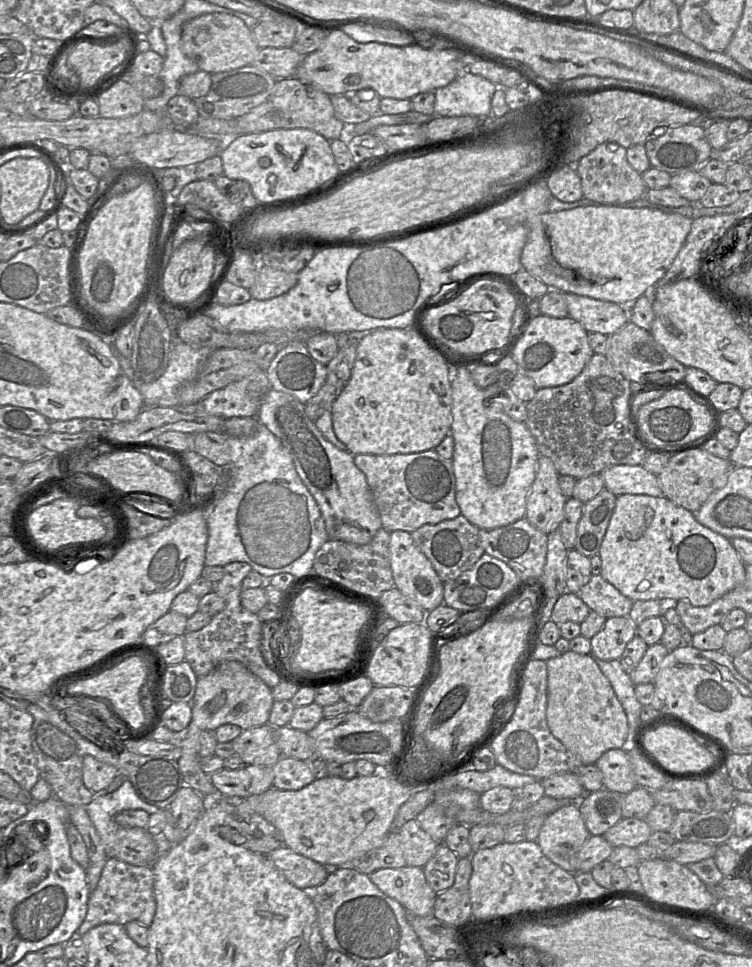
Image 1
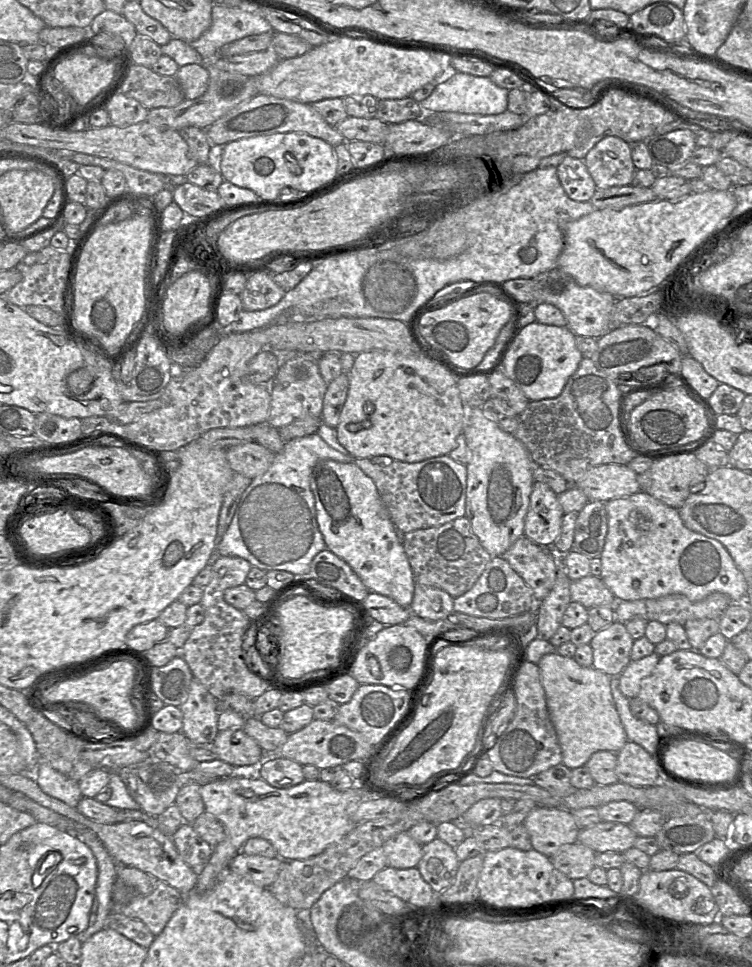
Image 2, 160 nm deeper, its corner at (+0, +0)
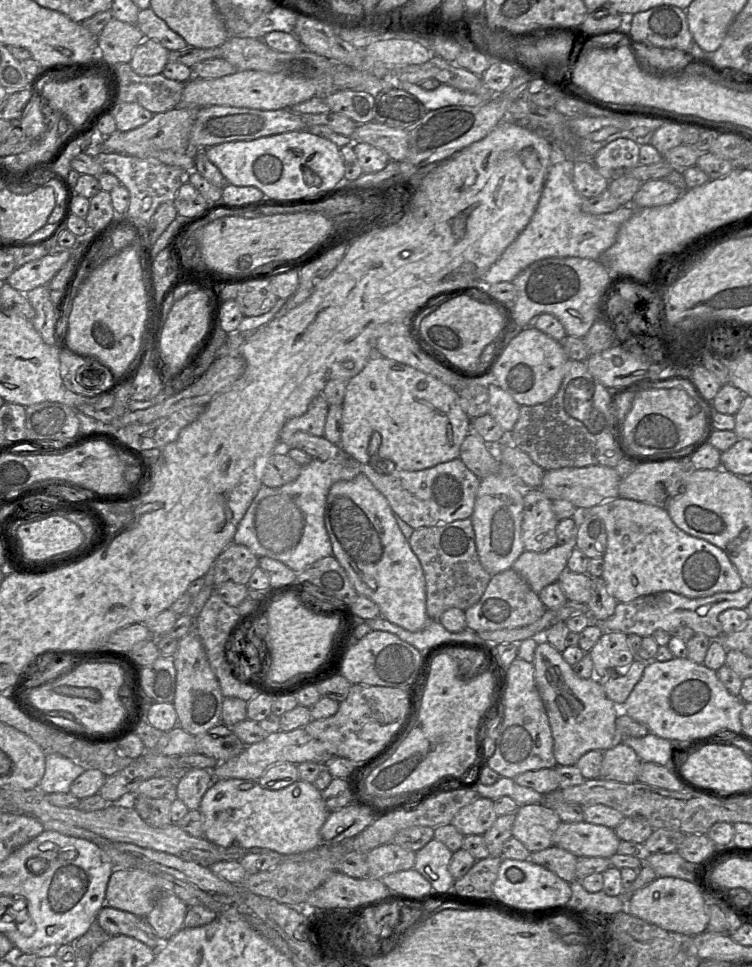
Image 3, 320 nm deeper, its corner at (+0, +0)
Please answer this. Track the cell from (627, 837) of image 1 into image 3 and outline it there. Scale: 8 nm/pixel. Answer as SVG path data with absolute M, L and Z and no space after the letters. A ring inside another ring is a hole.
M585 821L561 822L553 834L553 846L564 849L576 857L602 857L617 854L620 839L614 829Z

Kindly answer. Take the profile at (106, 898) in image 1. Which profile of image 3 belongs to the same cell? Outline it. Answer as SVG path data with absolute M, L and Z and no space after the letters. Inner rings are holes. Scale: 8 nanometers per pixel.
M161 893L146 921L157 935L168 940L183 927L188 906L174 894Z

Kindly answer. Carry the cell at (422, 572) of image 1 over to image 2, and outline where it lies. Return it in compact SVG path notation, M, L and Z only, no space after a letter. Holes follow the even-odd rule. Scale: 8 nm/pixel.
M415 582L410 611L423 619L437 621L454 612L454 598L444 590Z

